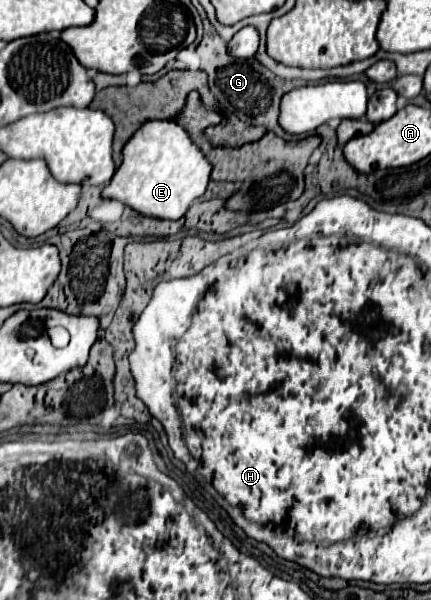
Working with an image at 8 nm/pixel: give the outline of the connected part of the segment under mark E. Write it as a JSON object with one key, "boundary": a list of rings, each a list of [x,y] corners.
{"boundary":[[[175,120],[145,122],[123,148],[123,162],[103,188],[103,198],[115,198],[143,216],[179,220],[209,182],[211,164]]]}

